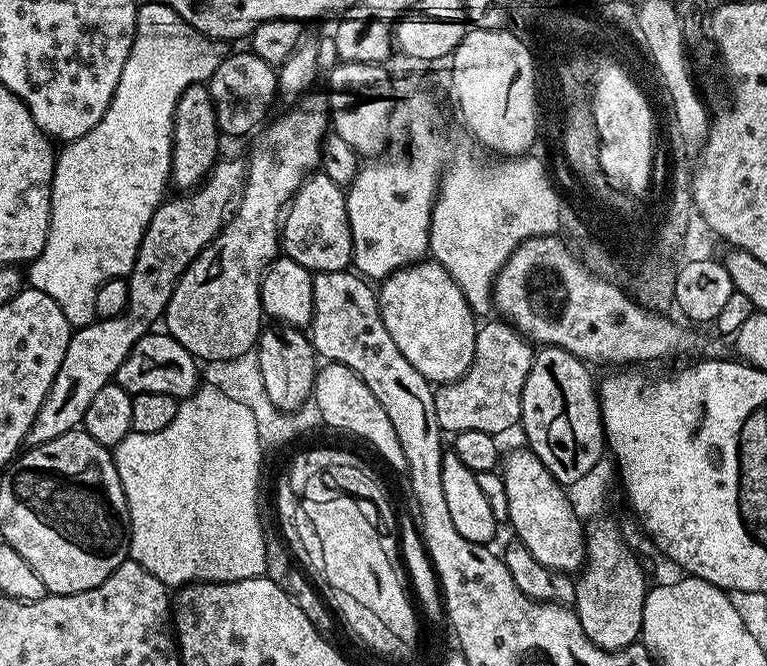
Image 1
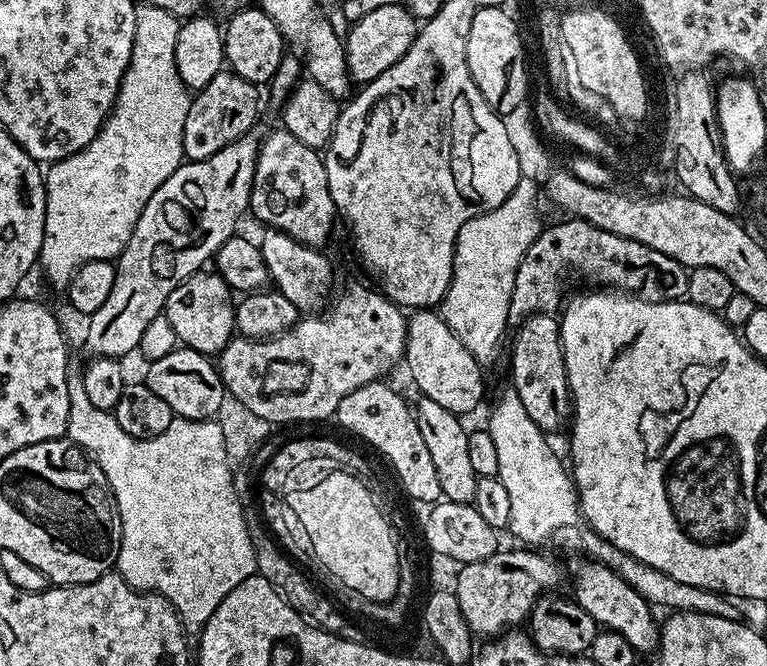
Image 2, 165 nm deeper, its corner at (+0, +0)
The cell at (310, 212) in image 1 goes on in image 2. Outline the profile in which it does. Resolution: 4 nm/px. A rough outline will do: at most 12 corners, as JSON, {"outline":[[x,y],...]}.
{"outline":[[265,135],[250,212],[324,246],[338,213],[321,153]]}

